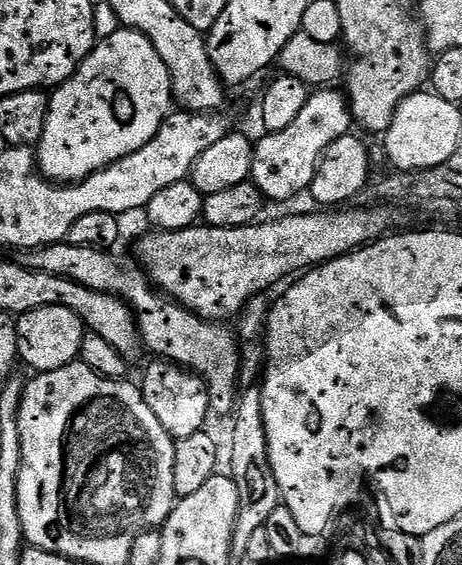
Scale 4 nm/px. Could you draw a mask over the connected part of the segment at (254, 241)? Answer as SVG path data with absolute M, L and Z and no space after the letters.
M346 206L341 210L314 210L318 212L298 212L295 216L282 216L279 220L270 220L267 224L263 222L255 222L245 224L243 228L211 228L209 226L195 226L193 228L185 228L179 232L159 232L157 230L147 231L147 236L138 244L138 260L137 263L144 269L145 275L151 284L160 292L166 293L171 300L187 308L189 312L194 312L203 320L213 320L215 322L226 322L226 319L237 317L242 308L254 296L261 296L269 293L269 288L273 284L281 282L285 276L293 277L295 274L305 273L307 270L318 267L319 264L326 264L329 260L335 260L341 256L346 256L349 252L353 252L355 248L361 248L363 244L373 244L376 240L381 240L383 236L391 231L390 228L394 224L395 209L390 206L361 206L362 208L350 208L354 206Z

